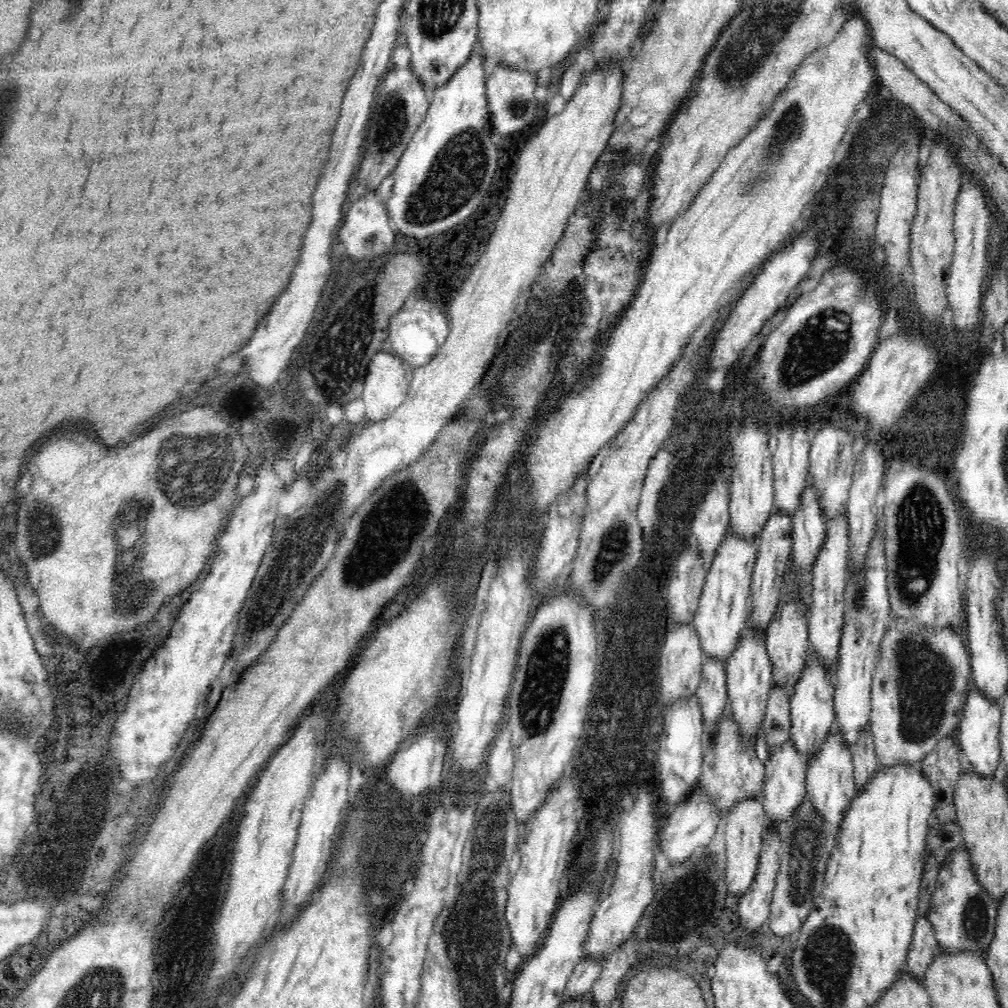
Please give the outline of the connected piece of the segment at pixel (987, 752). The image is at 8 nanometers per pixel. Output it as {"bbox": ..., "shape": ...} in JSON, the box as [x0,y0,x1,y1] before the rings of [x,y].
{"bbox":[958,678,1001,778],"shape":[[[970,678],[967,697],[963,704],[963,711],[958,729],[958,744],[970,761],[972,769],[985,778],[994,778],[995,770],[1001,760],[1000,742],[1001,703],[988,699],[980,692],[976,683]]]}

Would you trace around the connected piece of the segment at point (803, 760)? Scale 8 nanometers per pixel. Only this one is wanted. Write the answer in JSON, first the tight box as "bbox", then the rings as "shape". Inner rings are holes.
{"bbox":[762,739,808,827],"shape":[[[791,739],[783,742],[773,753],[769,753],[765,766],[764,796],[762,797],[764,811],[770,819],[768,827],[782,826],[796,814],[800,804],[807,798],[806,776],[808,755],[800,753]]]}

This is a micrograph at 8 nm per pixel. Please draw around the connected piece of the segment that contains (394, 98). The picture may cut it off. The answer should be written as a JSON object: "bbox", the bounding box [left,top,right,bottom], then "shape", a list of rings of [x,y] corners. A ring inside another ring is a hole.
{"bbox":[354,66,430,192],"shape":[[[391,66],[385,73],[384,80],[378,83],[370,111],[370,126],[364,140],[364,156],[358,172],[354,174],[354,184],[359,184],[362,192],[374,190],[386,176],[393,173],[416,129],[422,125],[429,104],[430,95],[411,67],[398,69]]]}

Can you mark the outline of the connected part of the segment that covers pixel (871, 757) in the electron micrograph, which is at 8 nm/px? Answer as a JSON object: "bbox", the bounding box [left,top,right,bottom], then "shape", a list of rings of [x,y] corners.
{"bbox":[851,725,880,792],"shape":[[[866,725],[863,731],[860,731],[855,745],[851,746],[851,757],[853,760],[854,782],[858,792],[866,788],[868,780],[874,778],[876,769],[880,769],[872,731],[870,725]]]}

